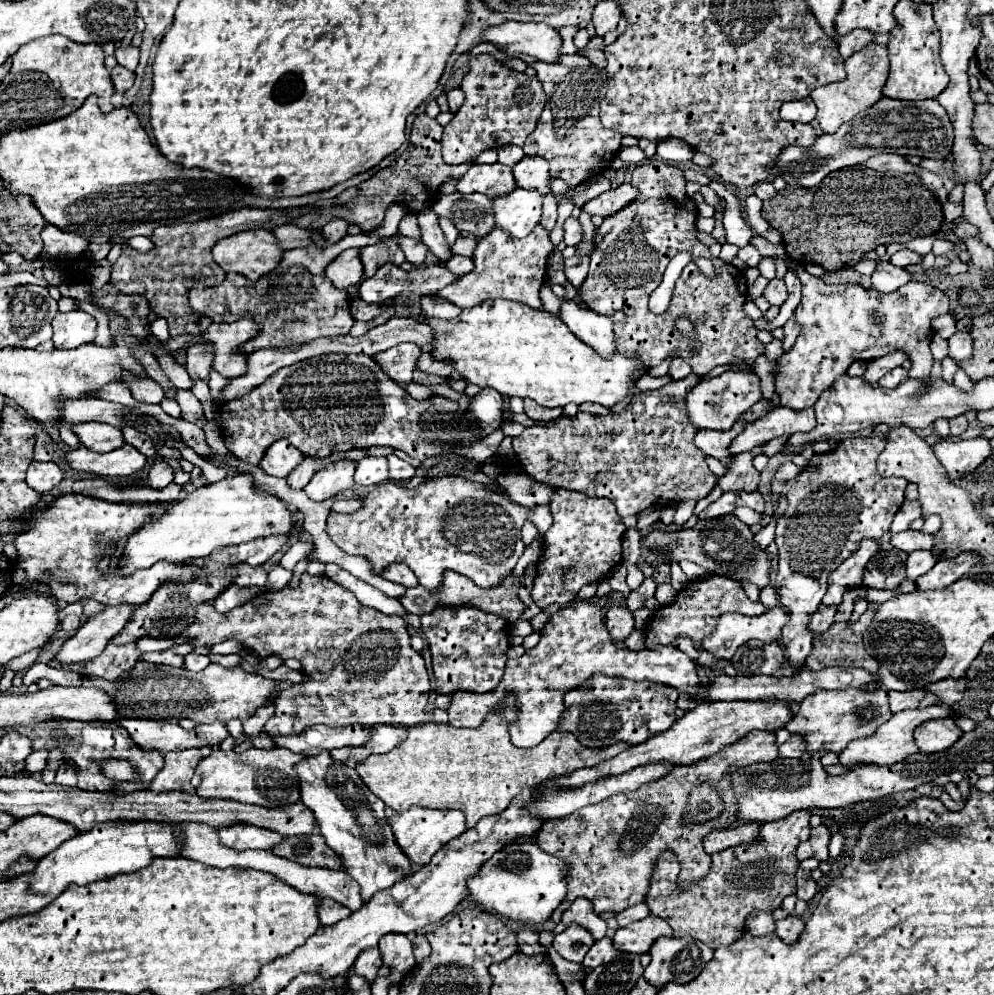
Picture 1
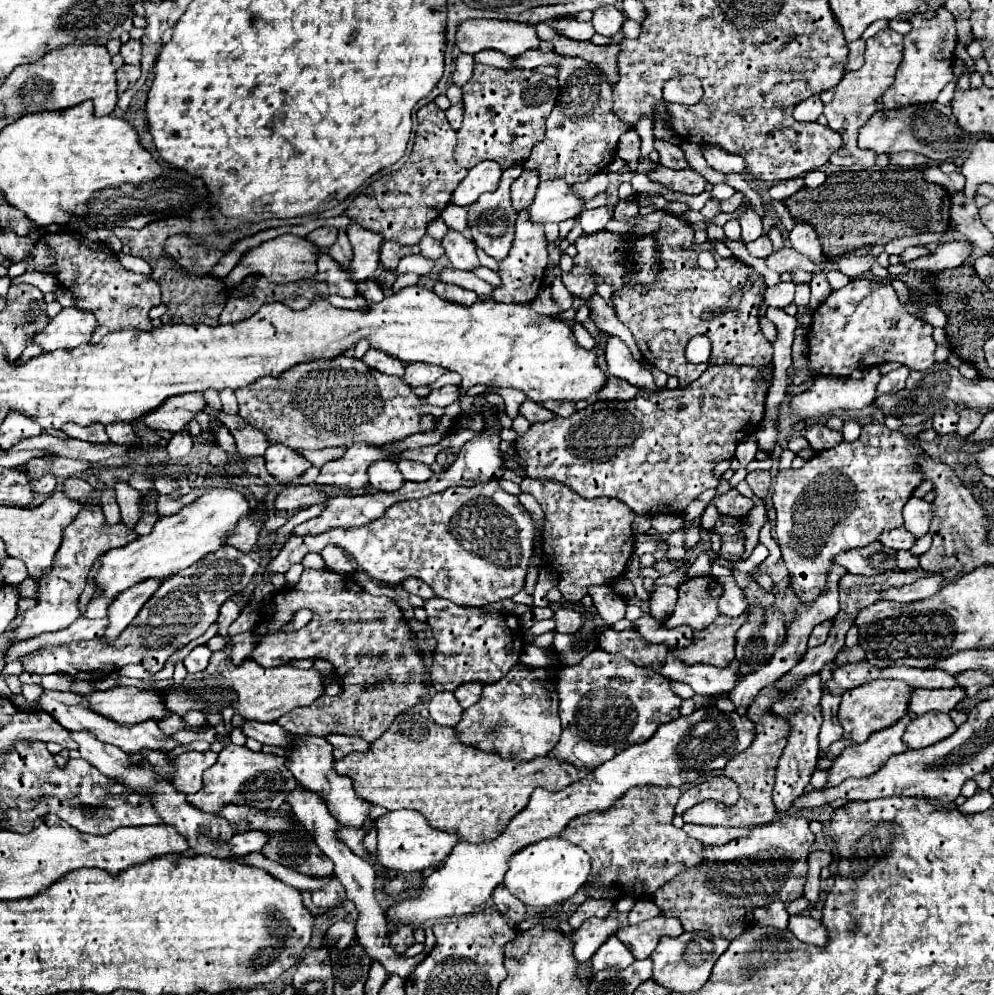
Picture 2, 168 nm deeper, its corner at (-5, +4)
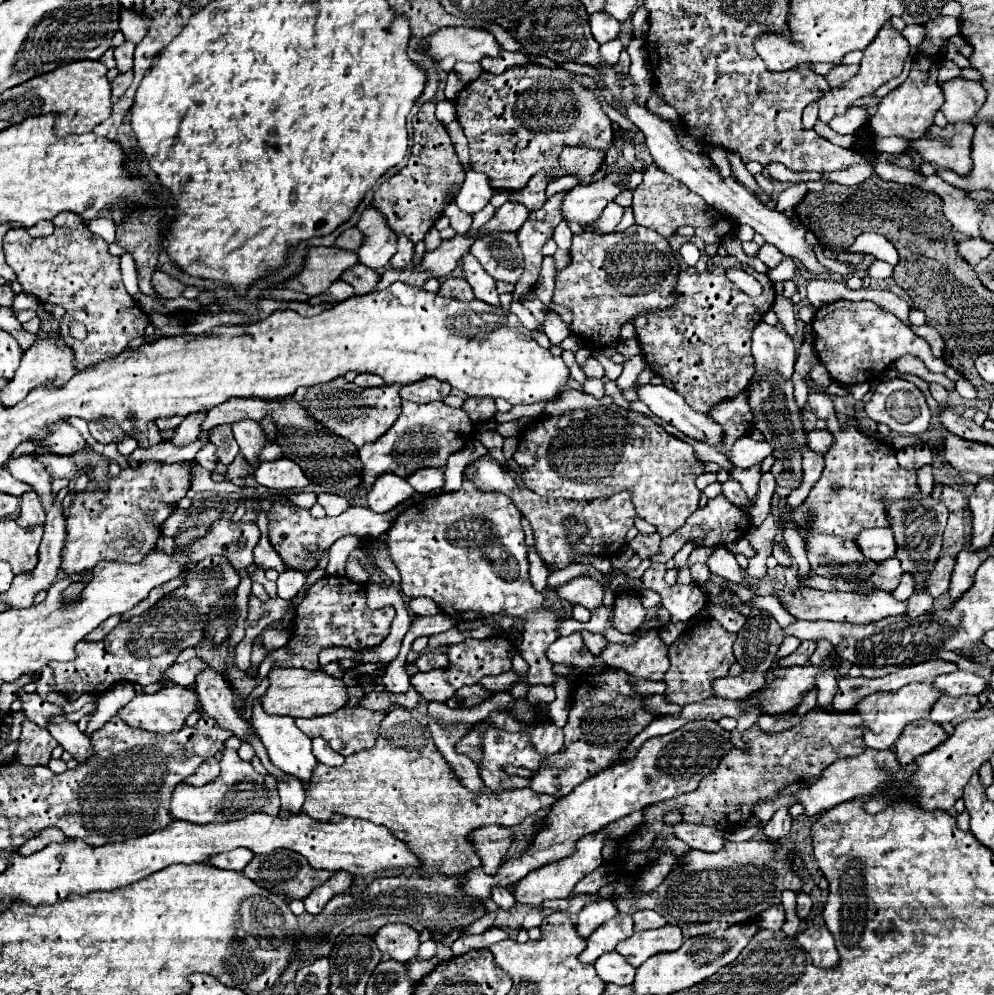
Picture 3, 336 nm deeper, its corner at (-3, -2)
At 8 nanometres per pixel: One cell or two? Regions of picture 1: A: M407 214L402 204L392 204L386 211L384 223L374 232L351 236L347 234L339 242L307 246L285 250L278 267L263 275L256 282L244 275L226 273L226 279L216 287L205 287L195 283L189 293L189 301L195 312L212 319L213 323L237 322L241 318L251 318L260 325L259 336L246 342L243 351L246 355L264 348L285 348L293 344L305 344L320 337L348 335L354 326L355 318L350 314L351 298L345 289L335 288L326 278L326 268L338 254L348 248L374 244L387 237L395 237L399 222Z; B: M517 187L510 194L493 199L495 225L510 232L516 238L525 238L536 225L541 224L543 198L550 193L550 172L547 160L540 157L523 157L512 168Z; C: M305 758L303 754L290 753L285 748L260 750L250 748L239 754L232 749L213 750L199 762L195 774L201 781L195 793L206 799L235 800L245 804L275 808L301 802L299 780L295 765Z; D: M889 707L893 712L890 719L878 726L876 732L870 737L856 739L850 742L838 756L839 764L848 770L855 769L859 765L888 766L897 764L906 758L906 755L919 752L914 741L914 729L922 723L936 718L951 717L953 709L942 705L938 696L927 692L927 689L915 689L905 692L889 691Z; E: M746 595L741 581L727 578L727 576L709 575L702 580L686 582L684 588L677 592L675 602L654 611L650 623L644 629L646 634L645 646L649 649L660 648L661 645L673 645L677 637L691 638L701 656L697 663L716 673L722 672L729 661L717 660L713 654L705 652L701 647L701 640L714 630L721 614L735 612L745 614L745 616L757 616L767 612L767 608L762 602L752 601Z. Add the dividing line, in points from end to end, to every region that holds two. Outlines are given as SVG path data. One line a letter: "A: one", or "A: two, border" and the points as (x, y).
A: one
B: two, border (517, 187), (537, 189), (543, 195)
C: one
D: two, border (941, 705), (934, 704), (921, 708), (901, 709), (893, 713)
E: one

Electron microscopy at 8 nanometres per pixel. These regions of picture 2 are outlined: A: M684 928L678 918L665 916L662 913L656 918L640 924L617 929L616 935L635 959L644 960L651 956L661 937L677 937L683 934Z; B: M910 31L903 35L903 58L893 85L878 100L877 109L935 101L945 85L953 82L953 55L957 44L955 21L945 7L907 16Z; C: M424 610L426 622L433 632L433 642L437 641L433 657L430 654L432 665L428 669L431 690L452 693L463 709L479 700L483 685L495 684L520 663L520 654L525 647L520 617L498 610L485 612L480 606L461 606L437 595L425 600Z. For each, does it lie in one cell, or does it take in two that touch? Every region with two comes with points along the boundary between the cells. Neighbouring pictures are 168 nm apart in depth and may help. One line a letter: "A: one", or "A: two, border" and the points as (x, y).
A: one
B: one
C: two, border (482, 685), (476, 681), (468, 681), (462, 683), (452, 693)

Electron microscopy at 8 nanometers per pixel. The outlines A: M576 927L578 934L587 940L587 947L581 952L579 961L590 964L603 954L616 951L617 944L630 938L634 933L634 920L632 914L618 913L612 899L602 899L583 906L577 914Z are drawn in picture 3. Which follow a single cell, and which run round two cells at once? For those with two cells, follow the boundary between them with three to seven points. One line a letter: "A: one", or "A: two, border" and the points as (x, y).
A: two, border (618, 913), (602, 923), (586, 939)

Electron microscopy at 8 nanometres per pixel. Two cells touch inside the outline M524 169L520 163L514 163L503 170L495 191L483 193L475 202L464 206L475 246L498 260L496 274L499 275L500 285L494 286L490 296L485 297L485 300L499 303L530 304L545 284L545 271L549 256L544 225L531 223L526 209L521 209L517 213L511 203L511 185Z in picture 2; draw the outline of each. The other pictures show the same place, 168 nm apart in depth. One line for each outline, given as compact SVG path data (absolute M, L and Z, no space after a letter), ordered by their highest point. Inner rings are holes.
M514 163L506 170L503 170L495 191L483 193L475 202L464 206L468 214L468 227L473 233L472 241L475 246L481 248L487 255L498 261L507 257L507 253L511 249L511 243L514 240L515 222L518 213L511 203L510 188L513 185L513 181L522 174L524 169L520 163Z
M521 209L515 222L515 235L511 249L507 257L498 261L496 274L499 275L500 285L494 286L490 296L485 297L485 300L521 304L533 302L545 284L545 271L549 260L547 244L544 225L531 223L526 209Z

